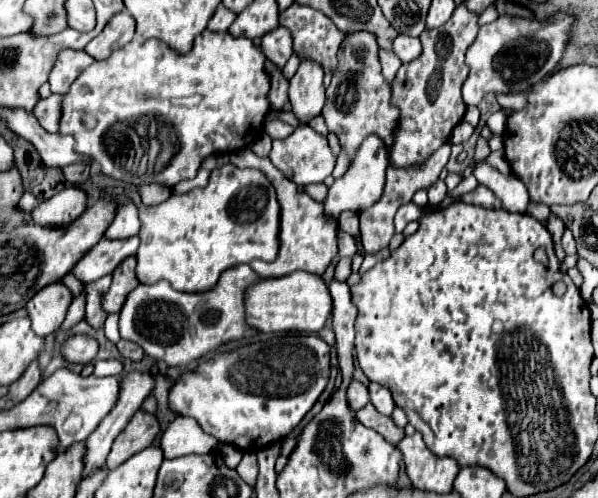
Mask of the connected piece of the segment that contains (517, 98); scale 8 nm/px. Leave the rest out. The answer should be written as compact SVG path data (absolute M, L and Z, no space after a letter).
M505 93L505 95L497 95L497 101L501 107L511 107L511 109L525 109L527 101L525 97L521 97L519 93Z

